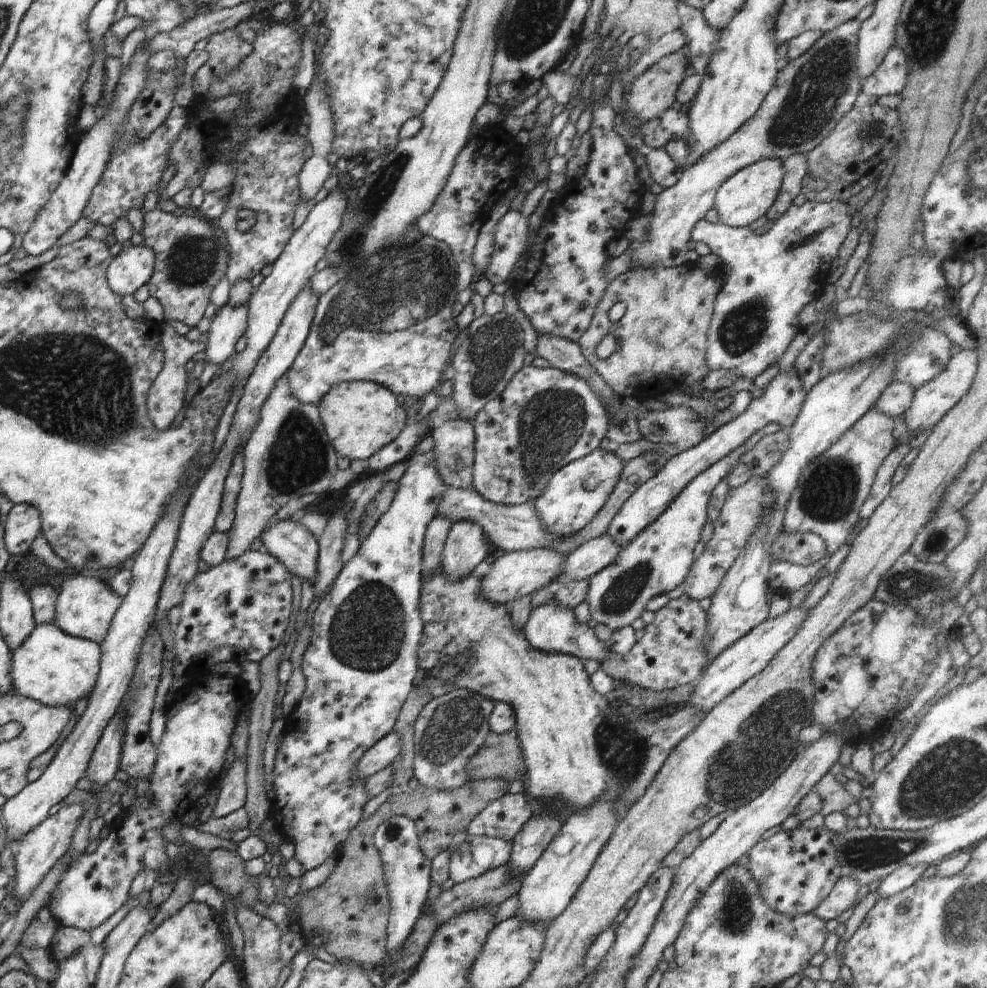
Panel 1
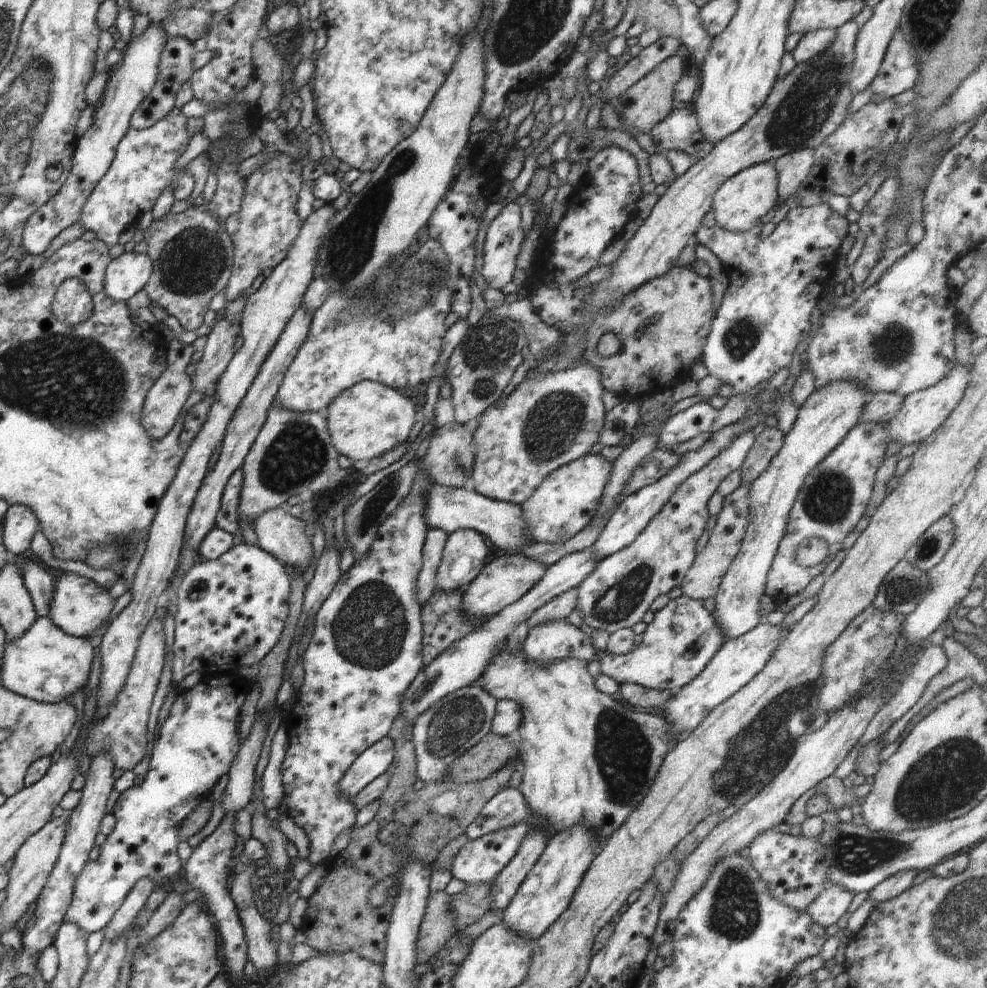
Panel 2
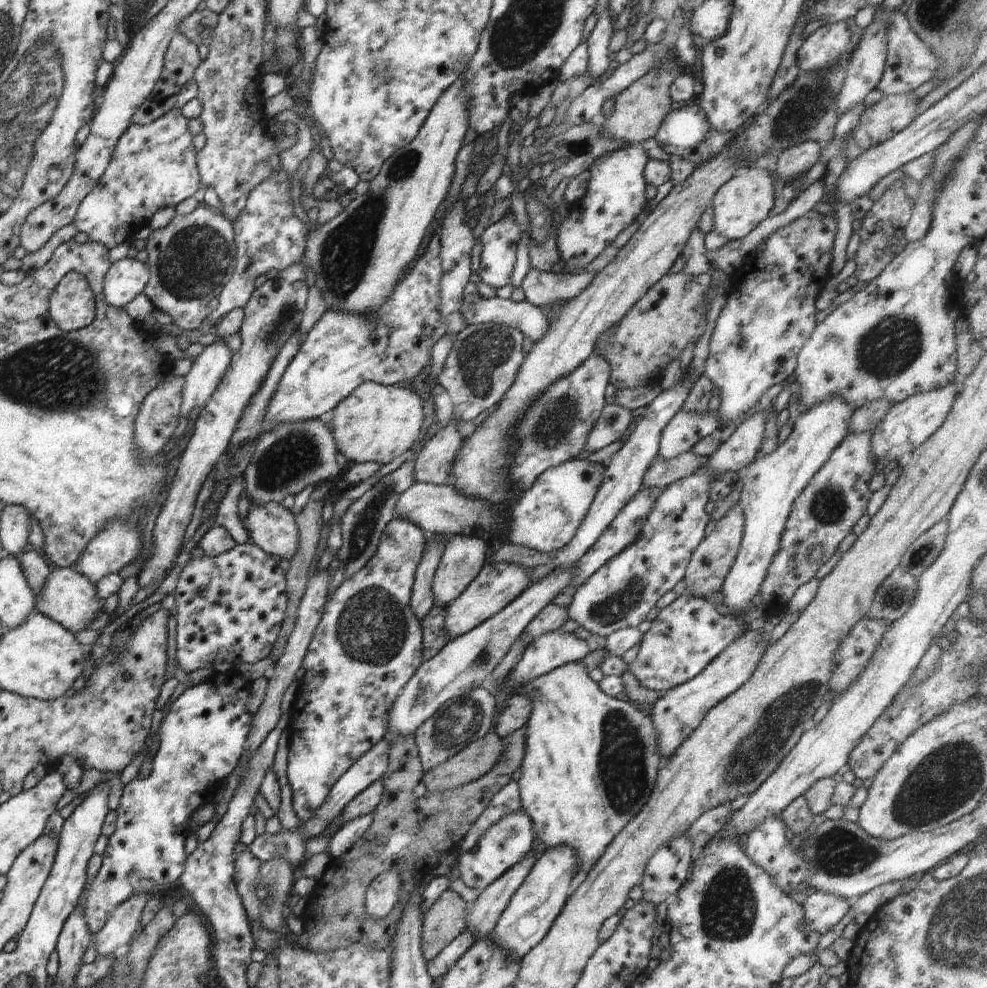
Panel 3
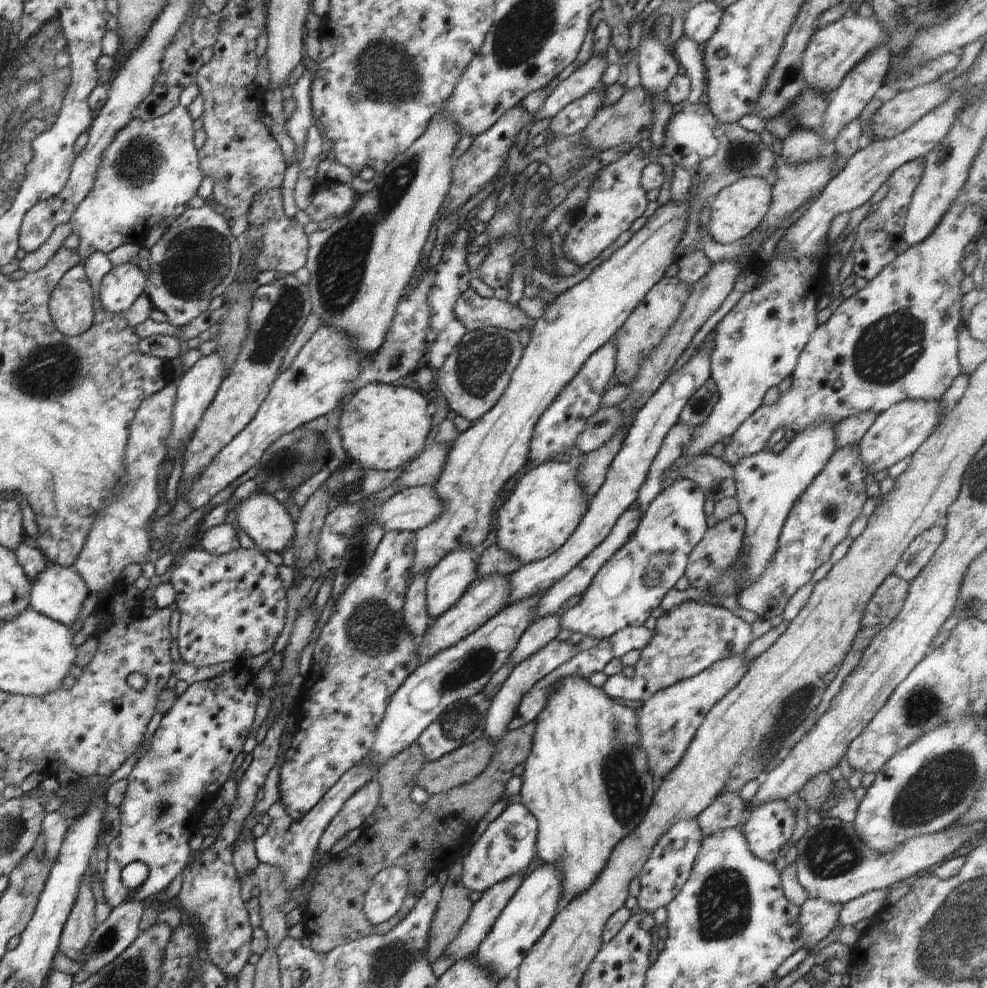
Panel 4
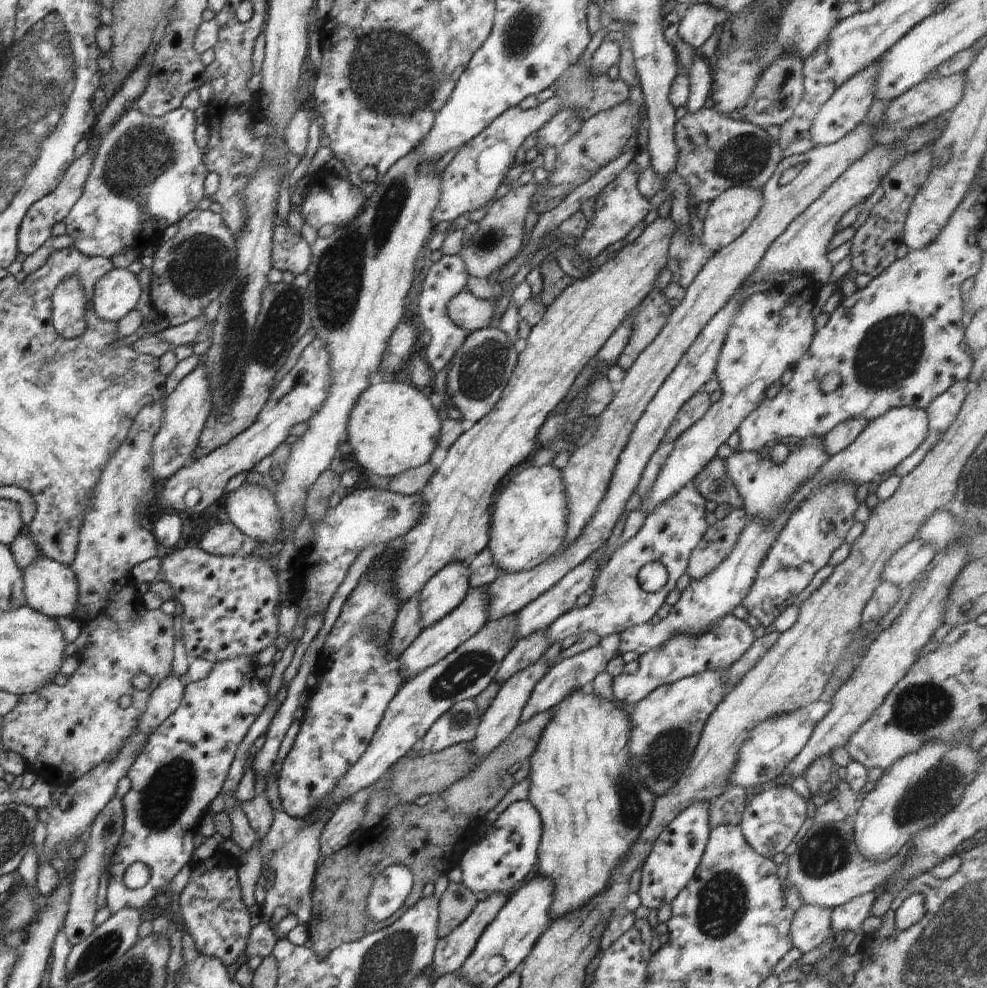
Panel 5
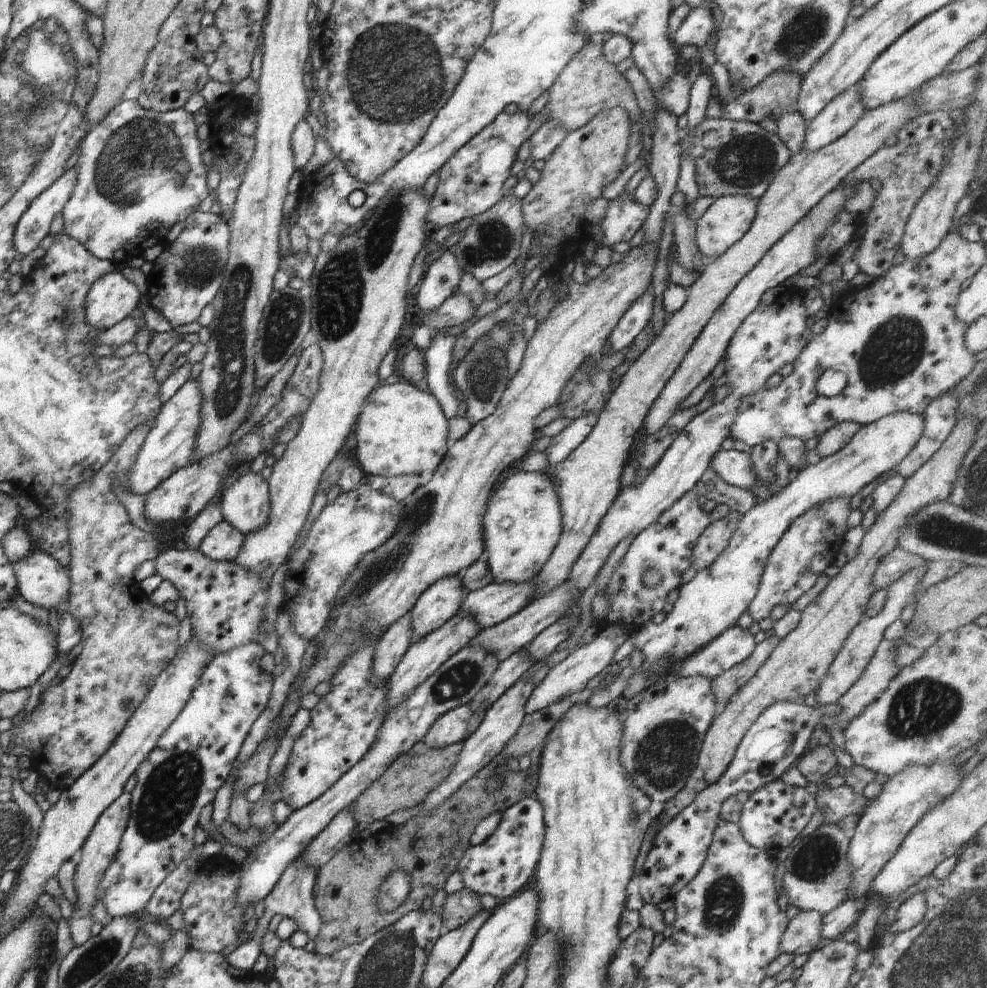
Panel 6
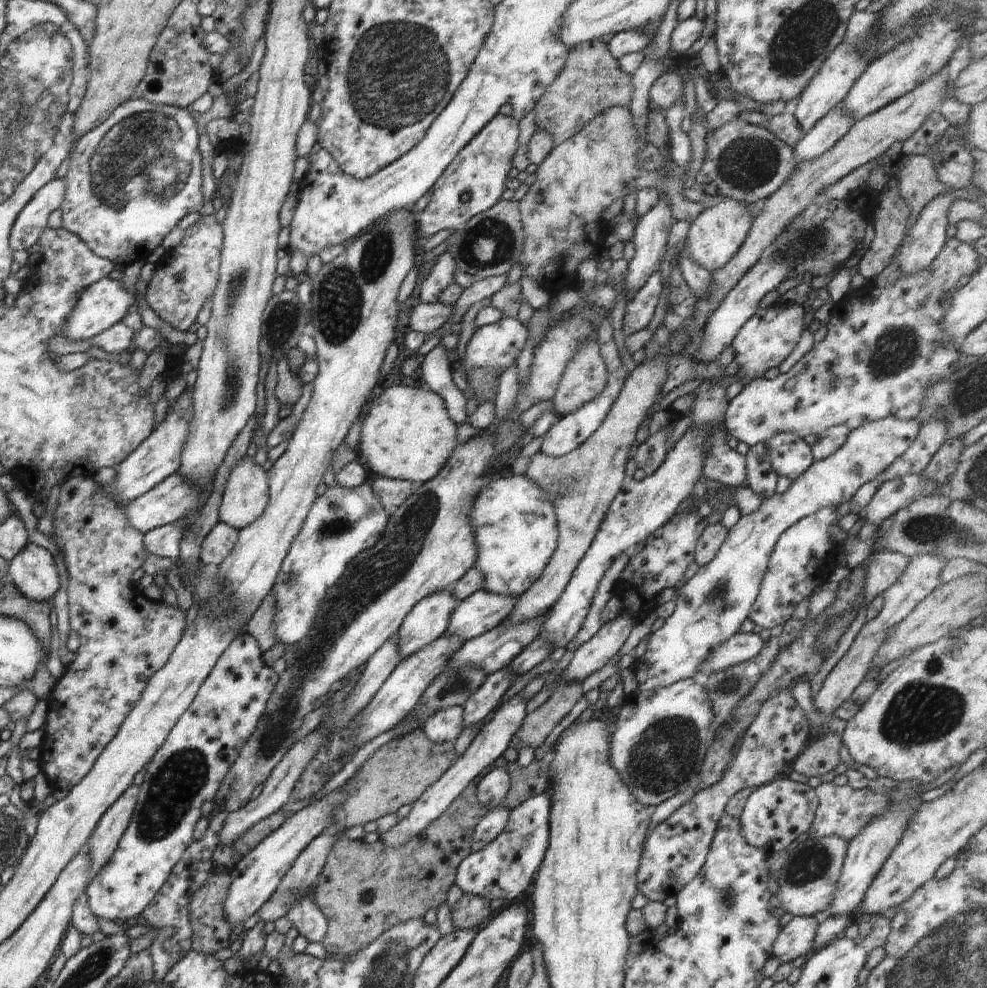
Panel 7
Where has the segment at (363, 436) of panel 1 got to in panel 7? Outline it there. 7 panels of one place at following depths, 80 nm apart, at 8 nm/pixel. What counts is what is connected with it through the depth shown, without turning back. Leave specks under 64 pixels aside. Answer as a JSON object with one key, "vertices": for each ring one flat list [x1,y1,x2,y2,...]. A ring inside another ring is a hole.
{"vertices":[[398,382,389,388,378,389,369,398,364,416,356,452,363,466,378,476,425,483,440,472,457,445,457,426,449,417,444,400,426,387,414,388]]}

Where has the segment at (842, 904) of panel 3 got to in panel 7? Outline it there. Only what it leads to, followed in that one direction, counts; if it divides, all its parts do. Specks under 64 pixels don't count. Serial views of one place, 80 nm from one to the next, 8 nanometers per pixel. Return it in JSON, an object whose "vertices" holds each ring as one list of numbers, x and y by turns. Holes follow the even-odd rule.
{"vertices":[[813,916,794,917,777,936,773,944,773,956,783,963,800,956,810,956,815,951,815,932,819,923]]}

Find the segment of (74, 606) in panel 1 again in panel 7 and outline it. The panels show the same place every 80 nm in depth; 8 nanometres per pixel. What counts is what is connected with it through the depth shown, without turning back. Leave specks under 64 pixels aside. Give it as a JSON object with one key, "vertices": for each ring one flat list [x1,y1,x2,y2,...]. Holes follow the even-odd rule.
{"vertices":[[28,543,10,562,12,584,30,600,52,603,60,588,60,575,48,549]]}

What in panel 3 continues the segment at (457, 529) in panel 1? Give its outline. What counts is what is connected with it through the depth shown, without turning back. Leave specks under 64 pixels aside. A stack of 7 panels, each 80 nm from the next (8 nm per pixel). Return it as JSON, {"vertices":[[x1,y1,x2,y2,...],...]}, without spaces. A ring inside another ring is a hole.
{"vertices":[[470,532,454,535,445,544,443,555,433,578,432,592,435,598,434,605,448,608,449,604,455,598,458,598,479,575,481,568,486,562,488,562,486,558,486,543,484,543,479,535,470,535]]}

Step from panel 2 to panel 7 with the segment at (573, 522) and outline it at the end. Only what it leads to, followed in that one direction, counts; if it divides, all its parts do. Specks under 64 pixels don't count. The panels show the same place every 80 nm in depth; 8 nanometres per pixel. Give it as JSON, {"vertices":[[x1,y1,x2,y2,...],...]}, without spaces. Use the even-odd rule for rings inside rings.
{"vertices":[[526,475,491,478,472,503,469,519,474,531,477,559,475,566,485,578,482,589,491,593,520,596,542,574,558,546,557,516,546,493]]}

